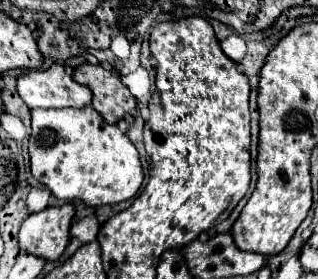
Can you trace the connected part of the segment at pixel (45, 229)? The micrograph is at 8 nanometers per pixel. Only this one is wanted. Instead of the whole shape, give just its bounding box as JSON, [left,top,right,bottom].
[19,205,73,261]

